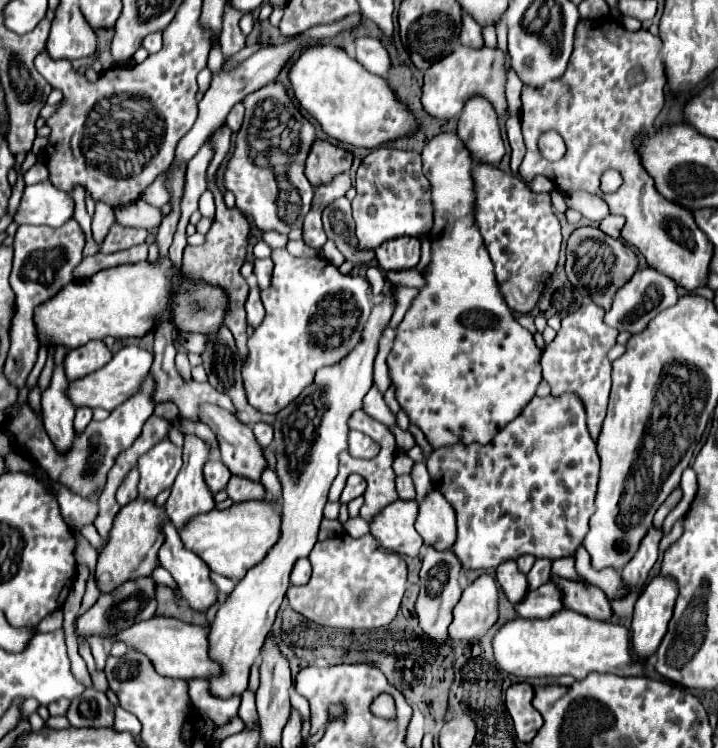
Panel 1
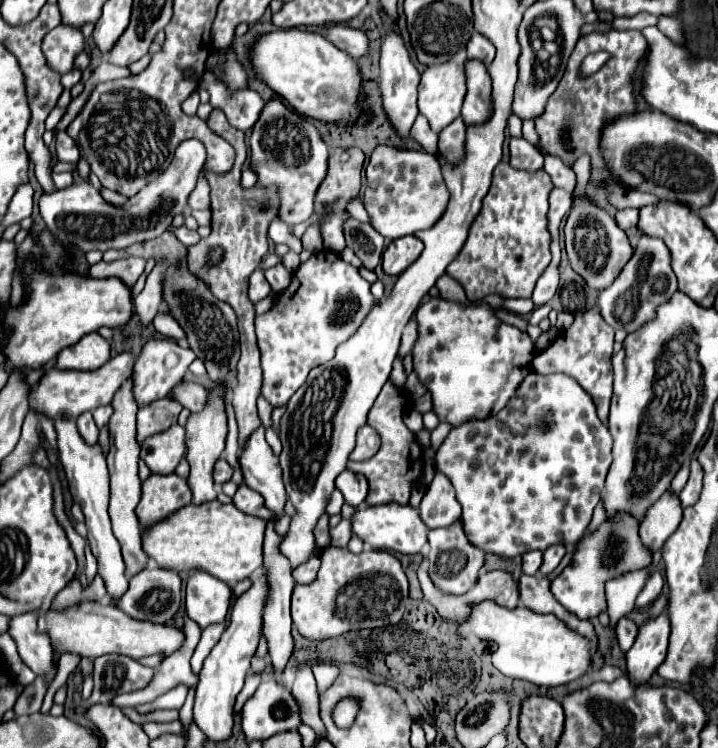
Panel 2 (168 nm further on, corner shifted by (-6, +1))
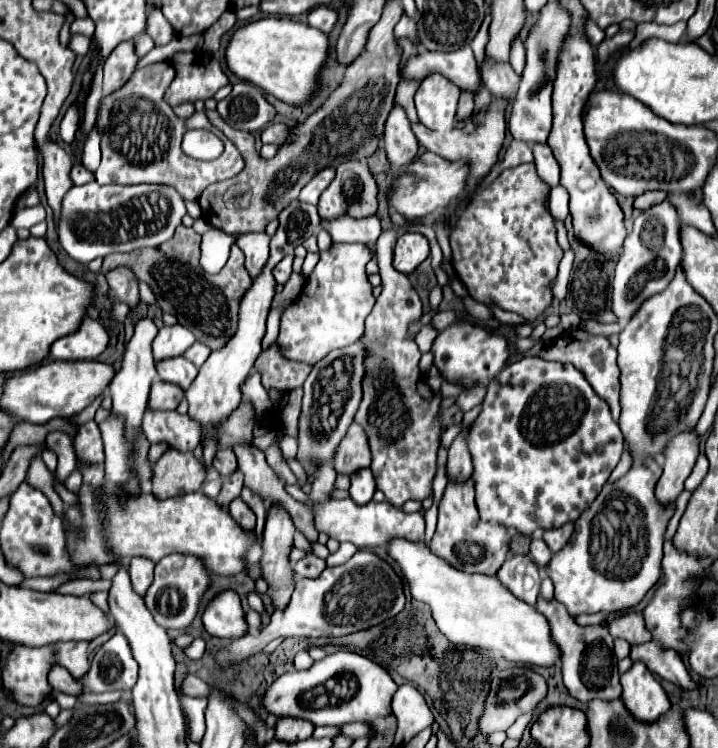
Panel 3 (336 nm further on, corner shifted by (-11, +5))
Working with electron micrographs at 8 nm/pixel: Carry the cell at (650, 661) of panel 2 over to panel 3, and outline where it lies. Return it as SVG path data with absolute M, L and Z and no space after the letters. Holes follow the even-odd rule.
M634 663L628 673L622 675L622 701L638 721L652 721L658 717L664 717L670 711L670 701L660 687L660 683L654 679L654 675L648 671L644 663Z

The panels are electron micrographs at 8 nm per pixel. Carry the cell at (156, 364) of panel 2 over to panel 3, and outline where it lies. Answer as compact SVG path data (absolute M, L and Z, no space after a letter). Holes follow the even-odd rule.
M180 323L170 325L170 327L162 327L152 343L152 351L154 351L154 359L168 359L168 357L178 357L184 355L184 351L196 341L196 337L192 335L192 331L188 331L186 327L182 327Z

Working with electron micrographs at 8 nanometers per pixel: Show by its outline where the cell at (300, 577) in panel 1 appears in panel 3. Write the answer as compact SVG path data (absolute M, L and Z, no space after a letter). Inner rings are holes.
M306 555L294 565L296 577L318 577L326 567L326 561L316 555Z

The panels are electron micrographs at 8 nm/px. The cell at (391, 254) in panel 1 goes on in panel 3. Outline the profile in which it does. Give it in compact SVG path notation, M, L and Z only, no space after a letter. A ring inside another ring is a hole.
M404 233L394 245L394 269L402 275L412 275L430 255L430 245L424 235Z

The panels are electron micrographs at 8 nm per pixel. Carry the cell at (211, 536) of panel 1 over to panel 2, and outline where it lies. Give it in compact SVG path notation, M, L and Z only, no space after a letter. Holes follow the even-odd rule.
M209 501L183 507L141 535L143 551L157 561L159 567L177 573L203 569L229 585L249 579L253 571L263 565L265 521L237 511L233 503L223 505L219 501Z

